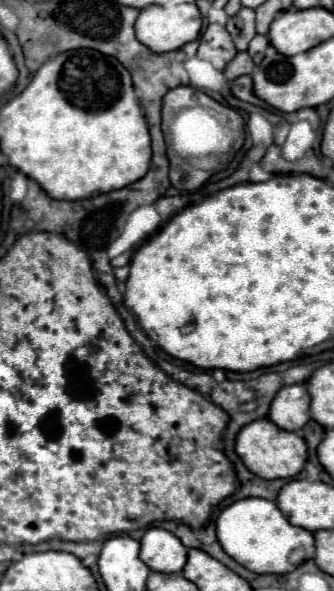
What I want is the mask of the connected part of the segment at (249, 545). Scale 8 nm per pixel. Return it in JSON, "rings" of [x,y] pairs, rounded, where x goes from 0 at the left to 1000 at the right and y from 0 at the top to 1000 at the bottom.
{"rings":[[[743,841],[743,844],[683,854],[647,882],[647,905],[671,932],[760,970],[832,970],[838,973],[838,970],[880,966],[886,956],[862,949],[862,939],[886,926],[910,926],[922,946],[940,942],[940,902],[904,892],[868,888],[838,868],[832,854],[802,844]]]}

